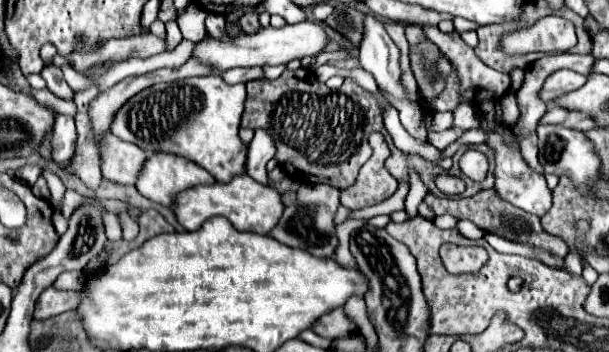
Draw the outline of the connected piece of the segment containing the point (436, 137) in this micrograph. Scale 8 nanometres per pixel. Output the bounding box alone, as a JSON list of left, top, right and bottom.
[428,127,464,149]

